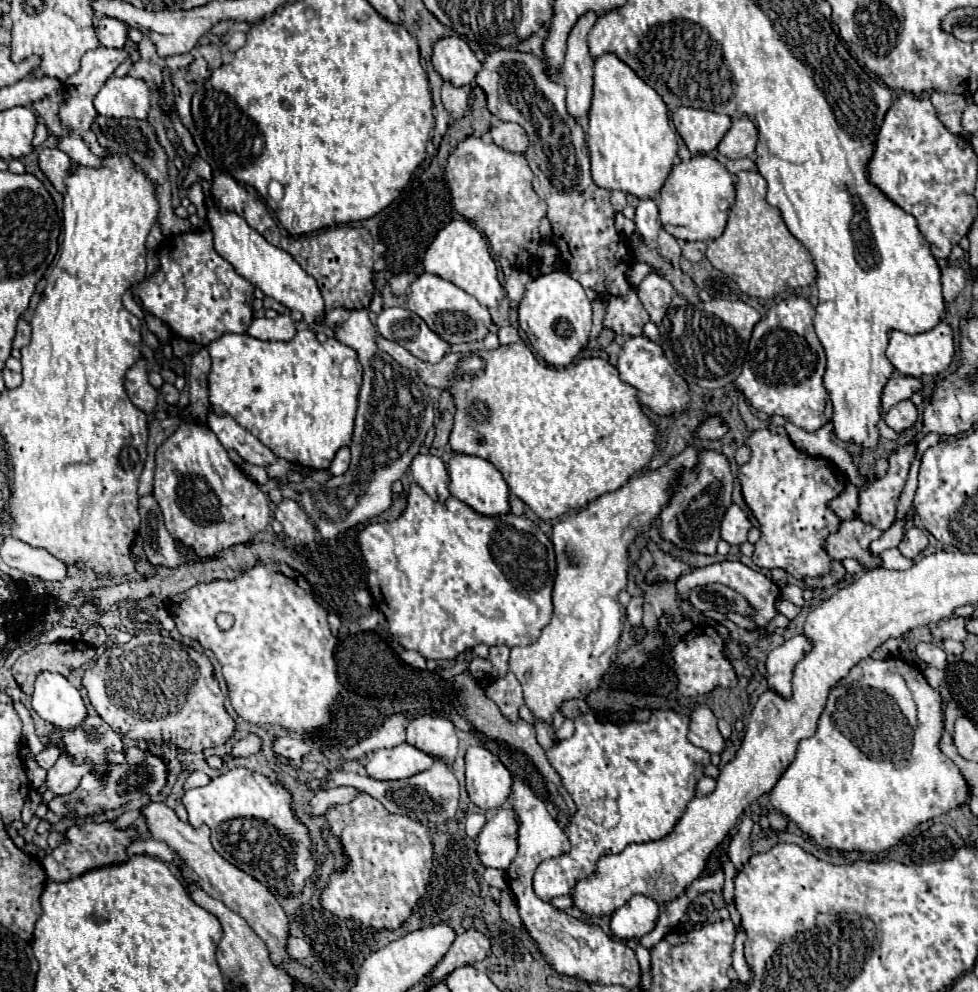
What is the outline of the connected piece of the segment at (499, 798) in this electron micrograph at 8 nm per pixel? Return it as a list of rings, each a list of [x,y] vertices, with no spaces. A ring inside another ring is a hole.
[[[474,746],[466,754],[466,790],[482,810],[500,808],[512,792],[512,774],[486,748]]]

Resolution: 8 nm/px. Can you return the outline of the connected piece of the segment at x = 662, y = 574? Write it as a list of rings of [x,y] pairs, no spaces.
[[[648,542],[648,550],[650,550],[652,558],[654,558],[652,570],[648,572],[648,576],[644,576],[644,582],[648,582],[648,584],[662,582],[662,580],[676,582],[682,574],[690,574],[694,570],[690,564],[678,560],[676,556],[672,556],[668,552],[662,552],[658,548],[658,544],[654,544],[654,542]]]

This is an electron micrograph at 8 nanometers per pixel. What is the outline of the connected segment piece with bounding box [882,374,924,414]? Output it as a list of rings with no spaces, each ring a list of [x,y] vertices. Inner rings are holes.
[[[898,374],[898,378],[892,376],[882,394],[882,414],[886,414],[890,410],[890,406],[910,398],[914,392],[918,392],[922,388],[924,388],[924,382],[916,376],[902,376],[902,374]]]

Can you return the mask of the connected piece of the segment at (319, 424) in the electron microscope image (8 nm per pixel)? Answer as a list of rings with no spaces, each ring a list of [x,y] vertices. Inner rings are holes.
[[[310,328],[298,330],[290,342],[264,342],[250,334],[226,332],[208,344],[212,370],[208,374],[210,406],[216,414],[232,416],[242,428],[250,430],[264,446],[288,462],[328,470],[336,452],[350,446],[354,432],[354,414],[362,380],[362,366],[352,348],[328,338],[324,344],[316,340]]]

